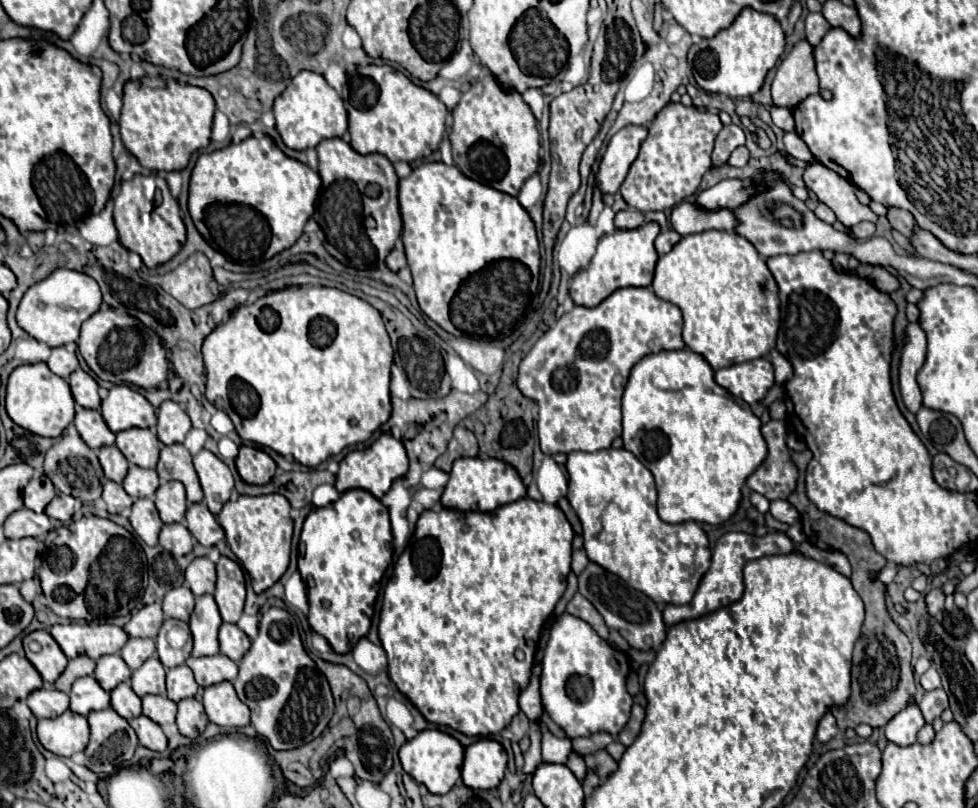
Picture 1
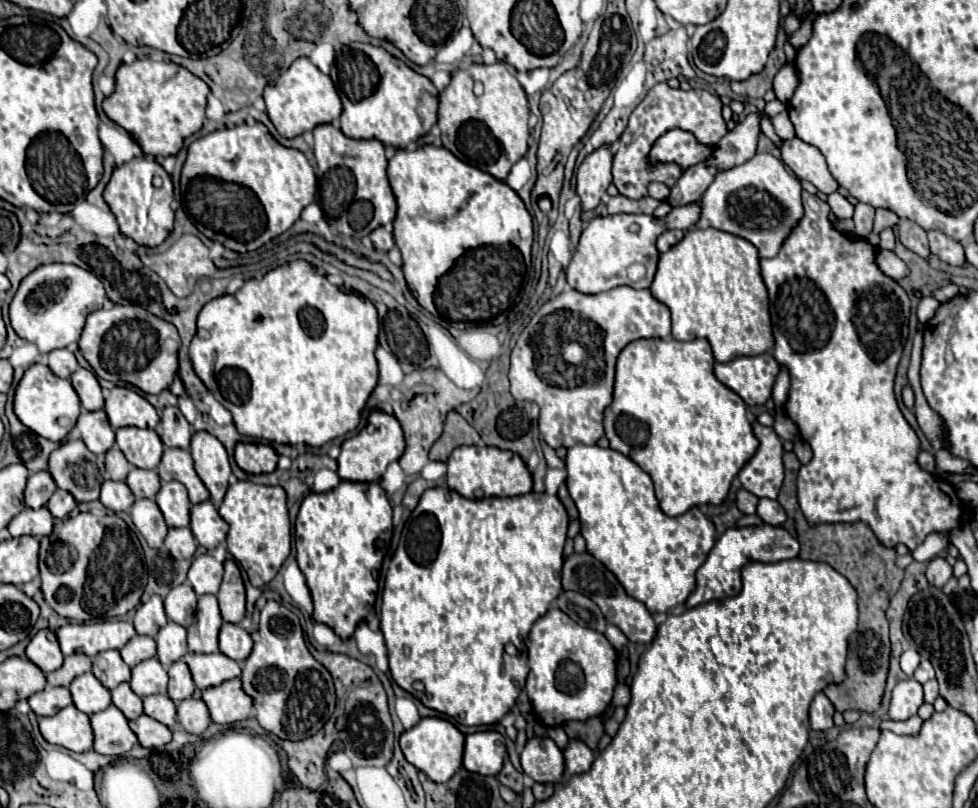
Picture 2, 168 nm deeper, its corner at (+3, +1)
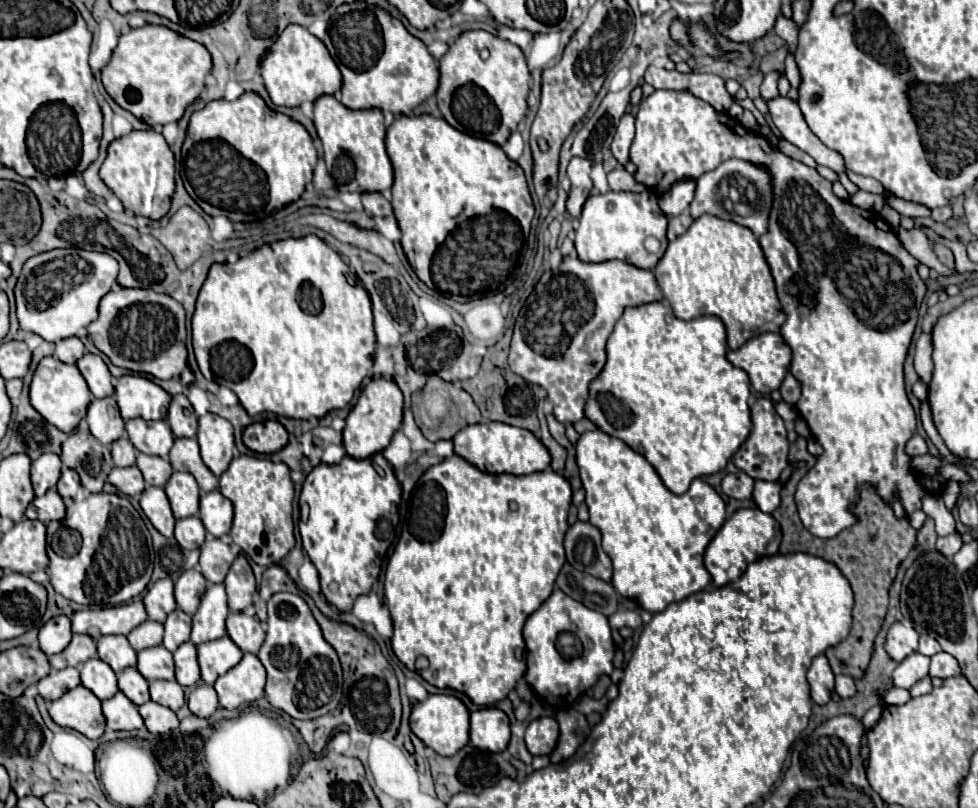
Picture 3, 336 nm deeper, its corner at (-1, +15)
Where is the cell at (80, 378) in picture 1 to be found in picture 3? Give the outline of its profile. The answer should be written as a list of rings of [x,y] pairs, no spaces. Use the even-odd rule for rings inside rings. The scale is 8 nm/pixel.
[[[86,353],[76,365],[78,365],[82,377],[86,379],[86,383],[88,383],[94,397],[110,397],[110,395],[114,395],[112,375],[110,375],[106,363],[102,361],[102,357]]]

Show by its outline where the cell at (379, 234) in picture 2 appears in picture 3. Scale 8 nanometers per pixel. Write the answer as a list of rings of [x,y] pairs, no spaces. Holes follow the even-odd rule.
[[[364,193],[362,205],[370,217],[390,217],[392,205],[382,193]]]

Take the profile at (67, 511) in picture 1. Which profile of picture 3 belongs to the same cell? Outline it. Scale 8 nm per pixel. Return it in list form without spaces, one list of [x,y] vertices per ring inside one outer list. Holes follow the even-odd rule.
[[[64,467],[62,469],[62,477],[58,481],[58,493],[64,499],[74,499],[76,493],[80,493],[80,481],[76,479],[76,471]]]

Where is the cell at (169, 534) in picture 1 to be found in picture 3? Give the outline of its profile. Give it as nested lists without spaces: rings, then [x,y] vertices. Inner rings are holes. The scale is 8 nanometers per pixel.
[[[184,517],[176,521],[174,537],[184,549],[198,549],[204,543],[204,525],[198,517]]]

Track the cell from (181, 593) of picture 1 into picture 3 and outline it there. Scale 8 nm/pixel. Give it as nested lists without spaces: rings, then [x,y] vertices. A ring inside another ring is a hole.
[[[198,569],[184,571],[174,585],[174,597],[176,597],[178,607],[184,613],[194,615],[200,605],[200,597],[202,597],[204,589],[206,589],[206,579]]]

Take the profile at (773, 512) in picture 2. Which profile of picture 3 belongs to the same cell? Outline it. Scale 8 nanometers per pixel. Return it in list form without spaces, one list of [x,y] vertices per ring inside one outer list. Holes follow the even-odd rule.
[[[756,481],[752,499],[756,501],[760,511],[772,513],[780,505],[780,487],[770,481]]]

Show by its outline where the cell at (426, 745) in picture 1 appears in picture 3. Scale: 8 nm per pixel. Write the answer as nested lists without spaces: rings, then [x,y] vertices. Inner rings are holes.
[[[430,695],[426,701],[418,703],[412,709],[410,729],[426,747],[440,753],[442,757],[452,757],[468,743],[468,731],[470,731],[468,717],[470,713],[466,705],[454,695]]]

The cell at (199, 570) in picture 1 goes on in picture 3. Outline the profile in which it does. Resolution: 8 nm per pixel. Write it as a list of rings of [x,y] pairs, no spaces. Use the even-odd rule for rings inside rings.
[[[212,539],[202,545],[200,571],[206,577],[206,581],[222,583],[232,561],[234,561],[234,555],[230,553],[230,547],[222,539]]]

